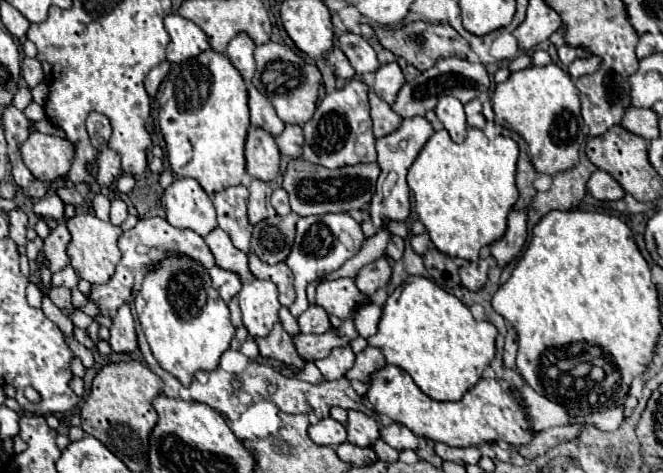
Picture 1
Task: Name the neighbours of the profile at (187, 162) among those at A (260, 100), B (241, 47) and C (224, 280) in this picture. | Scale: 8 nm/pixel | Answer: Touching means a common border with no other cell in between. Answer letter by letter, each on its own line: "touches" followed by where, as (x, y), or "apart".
A: touches (248, 105)
B: touches (236, 68)
C: apart

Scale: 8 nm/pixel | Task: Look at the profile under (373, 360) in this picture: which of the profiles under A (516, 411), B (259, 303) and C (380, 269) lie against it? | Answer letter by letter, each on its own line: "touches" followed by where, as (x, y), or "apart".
A: touches (374, 372)
B: apart
C: apart

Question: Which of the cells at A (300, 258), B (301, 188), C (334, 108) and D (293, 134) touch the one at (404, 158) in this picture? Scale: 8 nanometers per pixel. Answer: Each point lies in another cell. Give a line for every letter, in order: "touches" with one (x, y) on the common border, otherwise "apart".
A: touches (362, 230)
B: touches (375, 184)
C: touches (376, 149)
D: apart

